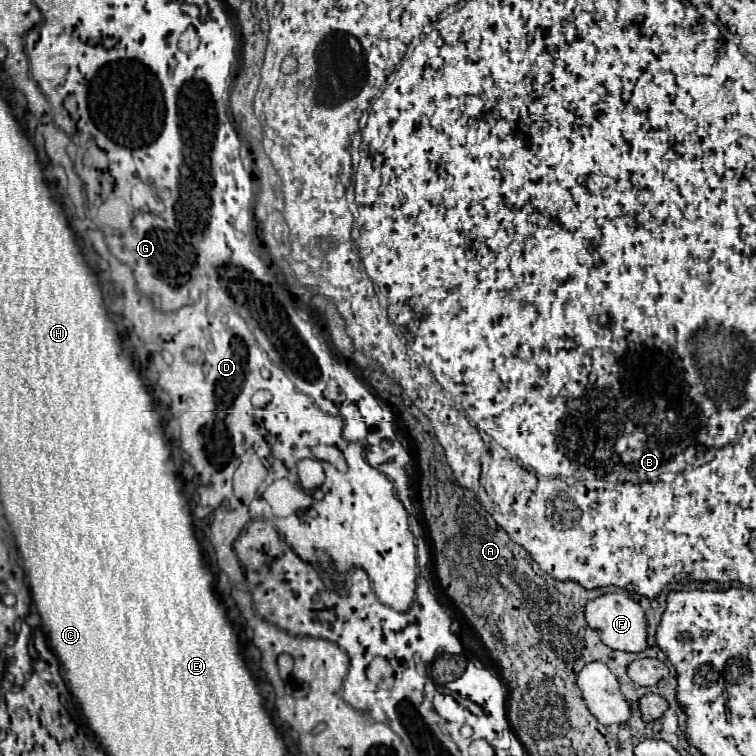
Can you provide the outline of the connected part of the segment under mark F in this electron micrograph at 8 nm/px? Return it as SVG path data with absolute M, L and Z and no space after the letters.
M607 593L585 605L585 619L591 629L595 629L601 641L617 651L641 653L647 649L647 617L639 603L635 603L625 593Z

